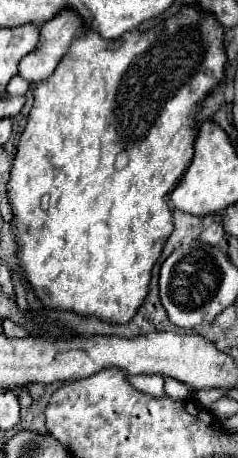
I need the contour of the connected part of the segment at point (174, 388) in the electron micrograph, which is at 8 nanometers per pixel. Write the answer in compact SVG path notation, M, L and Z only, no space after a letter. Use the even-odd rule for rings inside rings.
M165 377L165 391L174 400L185 400L189 396L189 388L186 384L172 378Z

